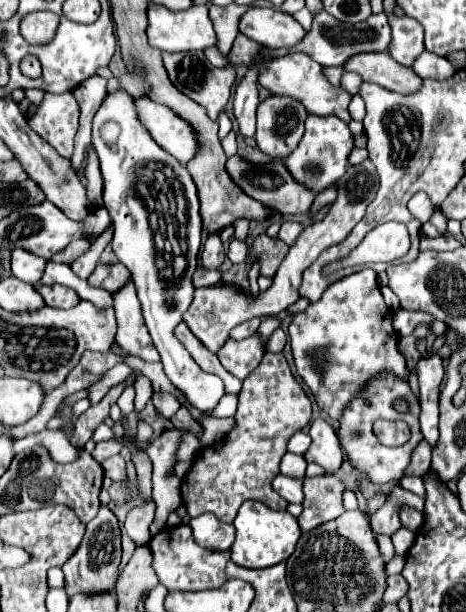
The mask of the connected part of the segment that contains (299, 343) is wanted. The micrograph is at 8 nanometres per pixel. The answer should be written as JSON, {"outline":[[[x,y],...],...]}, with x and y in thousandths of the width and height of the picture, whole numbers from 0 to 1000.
{"outline":[[[777,440],[700,469],[682,492],[631,515],[618,547],[644,616],[665,632],[682,665],[717,688],[730,688],[742,662],[815,609],[841,609],[854,619],[876,623],[880,606],[854,570],[841,508],[820,489],[807,443],[798,440]]]}

